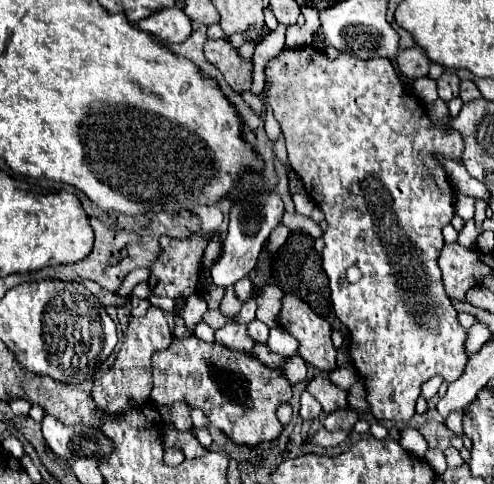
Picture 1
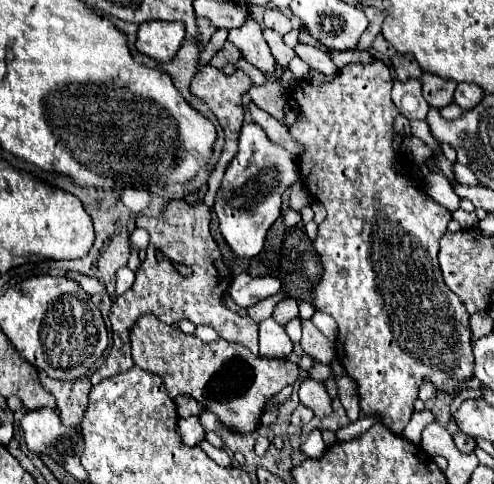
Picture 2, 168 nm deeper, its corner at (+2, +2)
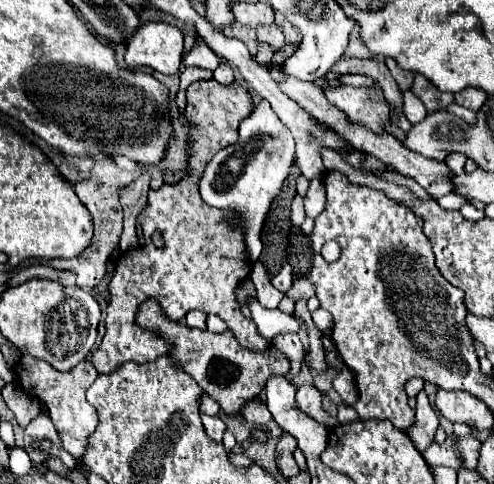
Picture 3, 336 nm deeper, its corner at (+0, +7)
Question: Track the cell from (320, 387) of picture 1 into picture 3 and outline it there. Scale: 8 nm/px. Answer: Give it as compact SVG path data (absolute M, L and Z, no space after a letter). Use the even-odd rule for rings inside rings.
M302 385L302 387L298 387L298 391L296 391L296 403L298 403L298 407L306 415L310 415L312 419L324 423L326 427L334 427L338 423L336 417L328 417L328 413L322 411L322 395L320 395L320 391L314 385Z

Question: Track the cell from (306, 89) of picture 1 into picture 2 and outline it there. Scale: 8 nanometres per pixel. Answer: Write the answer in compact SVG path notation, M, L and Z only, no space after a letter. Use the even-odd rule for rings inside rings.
M380 60L372 62L372 64L358 64L352 62L348 66L342 68L340 76L336 76L334 80L320 84L320 86L312 86L310 82L300 82L300 86L292 92L292 100L296 102L296 106L300 108L300 118L298 124L290 128L292 136L304 144L304 154L300 156L300 178L302 184L306 186L306 190L310 192L310 196L314 200L318 200L328 216L324 218L324 222L318 226L318 234L314 240L314 250L320 258L322 264L322 276L318 286L314 288L314 296L312 296L312 306L316 310L322 310L326 314L330 314L336 324L338 324L338 336L336 336L336 354L338 360L342 364L342 368L346 370L346 374L358 384L358 396L360 396L360 410L366 416L376 416L388 430L392 430L394 434L402 434L402 430L406 428L406 424L410 422L410 416L414 412L414 400L418 398L418 388L424 380L432 382L436 390L446 392L446 394L454 394L456 386L470 380L474 374L474 356L472 356L472 334L470 334L470 326L468 326L468 310L464 310L464 304L460 302L460 298L456 298L456 294L452 294L452 290L448 290L448 286L444 284L440 266L438 266L438 242L448 226L448 222L452 220L450 212L440 206L438 202L434 202L426 192L422 192L422 182L420 178L412 176L412 174L402 174L396 172L392 168L392 164L398 160L398 152L392 148L392 124L394 118L400 114L400 110L394 106L392 98L390 98L390 90L392 90L392 74L388 70L388 66Z

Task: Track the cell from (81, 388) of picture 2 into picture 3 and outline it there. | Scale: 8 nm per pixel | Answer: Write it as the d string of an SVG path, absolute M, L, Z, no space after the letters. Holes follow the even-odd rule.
M24 355L20 359L20 363L14 367L14 371L16 371L16 381L44 403L48 415L52 417L52 421L62 437L64 449L70 455L74 455L76 459L80 459L84 453L84 445L86 445L88 435L98 425L96 409L86 401L86 389L94 383L94 379L98 377L98 371L92 367L90 361L82 361L82 365L76 365L72 371L60 373L50 363L46 363L42 359L28 357L28 355Z

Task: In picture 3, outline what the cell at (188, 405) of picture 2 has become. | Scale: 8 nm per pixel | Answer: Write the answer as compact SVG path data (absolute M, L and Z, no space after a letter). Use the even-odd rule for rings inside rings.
M202 393L198 403L200 403L200 411L206 415L218 415L218 411L220 411L220 405L208 393Z

